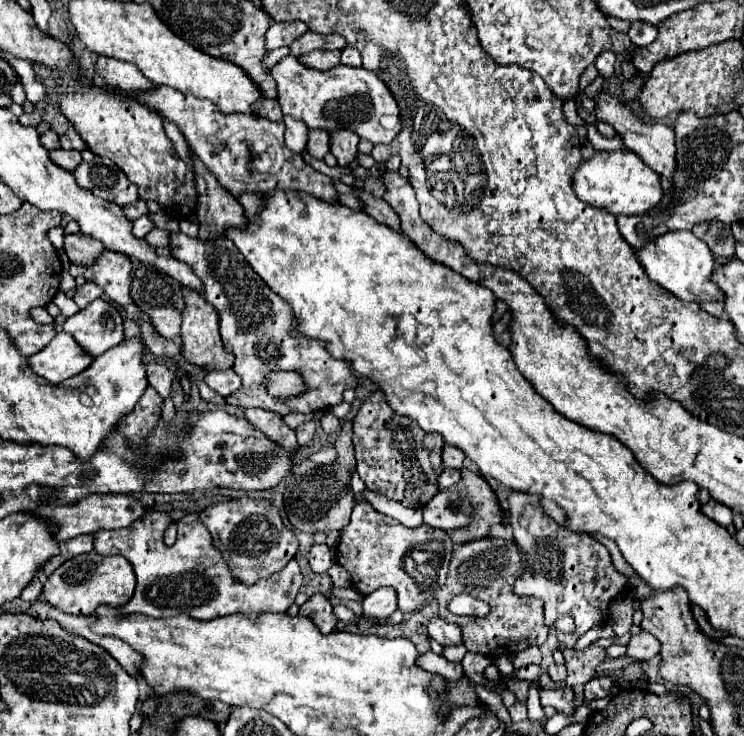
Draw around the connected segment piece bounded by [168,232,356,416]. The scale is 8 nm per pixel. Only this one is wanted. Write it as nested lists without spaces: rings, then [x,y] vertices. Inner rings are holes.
[[[170,232],[170,256],[188,264],[196,276],[202,280],[202,294],[204,298],[218,310],[220,314],[220,334],[224,338],[224,344],[228,350],[234,352],[234,370],[236,374],[242,378],[242,386],[240,390],[232,392],[232,396],[226,396],[226,404],[230,406],[240,406],[240,408],[262,408],[262,410],[270,410],[270,412],[278,412],[282,416],[290,414],[290,412],[316,412],[316,410],[326,410],[332,408],[336,404],[342,402],[342,392],[348,388],[356,388],[356,376],[352,374],[352,366],[348,360],[336,360],[332,356],[328,356],[326,344],[322,340],[314,340],[304,336],[302,332],[298,332],[296,328],[296,318],[288,312],[288,306],[284,304],[284,300],[280,300],[280,296],[276,296],[268,284],[264,284],[264,280],[260,280],[260,276],[250,268],[250,264],[244,260],[244,256],[238,252],[238,248],[232,244],[230,238],[216,238],[216,240],[200,240],[200,238],[190,238],[186,234],[180,232]],[[278,370],[294,370],[300,372],[306,380],[306,394],[290,398],[290,400],[276,400],[272,396],[266,394],[266,374],[270,372],[278,372]]]

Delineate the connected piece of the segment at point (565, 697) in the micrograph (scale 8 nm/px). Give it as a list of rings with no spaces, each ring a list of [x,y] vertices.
[[[564,686],[564,688],[542,688],[540,698],[542,698],[542,706],[554,706],[558,712],[564,712],[564,714],[572,714],[576,708],[572,702],[574,692],[568,686]]]

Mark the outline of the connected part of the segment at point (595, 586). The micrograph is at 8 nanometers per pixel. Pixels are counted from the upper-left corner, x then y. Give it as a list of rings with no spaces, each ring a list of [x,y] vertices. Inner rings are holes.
[[[510,492],[508,496],[508,522],[514,530],[514,540],[520,548],[520,554],[524,558],[524,564],[528,566],[528,570],[516,580],[514,588],[516,594],[520,596],[536,596],[544,602],[546,608],[546,624],[554,626],[554,620],[562,614],[570,614],[576,620],[576,632],[584,634],[586,630],[590,630],[596,624],[606,624],[606,610],[610,606],[610,602],[626,592],[626,578],[614,568],[610,552],[606,550],[606,546],[602,546],[600,542],[596,542],[590,536],[584,536],[580,532],[568,532],[566,528],[558,526],[550,516],[544,514],[538,498],[528,502],[528,496],[524,496],[524,492]]]

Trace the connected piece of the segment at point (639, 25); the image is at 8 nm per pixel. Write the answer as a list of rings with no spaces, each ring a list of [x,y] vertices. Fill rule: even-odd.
[[[632,22],[630,26],[630,40],[634,46],[648,46],[658,34],[658,28],[644,22]]]

